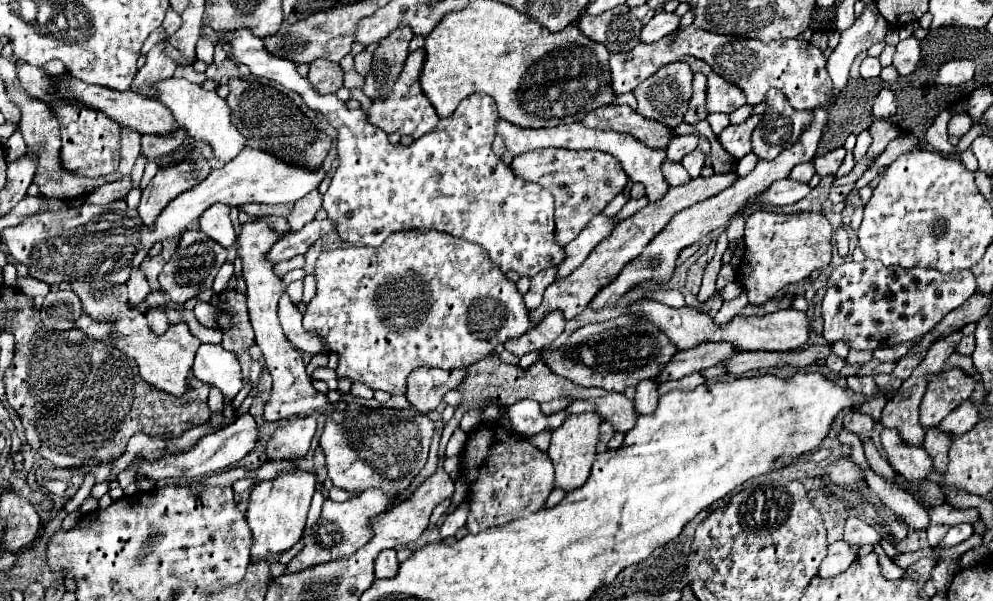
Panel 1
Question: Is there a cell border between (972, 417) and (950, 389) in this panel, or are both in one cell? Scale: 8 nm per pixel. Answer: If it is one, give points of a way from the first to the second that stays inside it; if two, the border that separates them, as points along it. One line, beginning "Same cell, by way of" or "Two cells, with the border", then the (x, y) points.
Two cells, with the border (938, 428), (942, 419), (945, 419), (952, 411), (955, 411), (956, 407), (959, 407), (964, 401), (969, 400)

